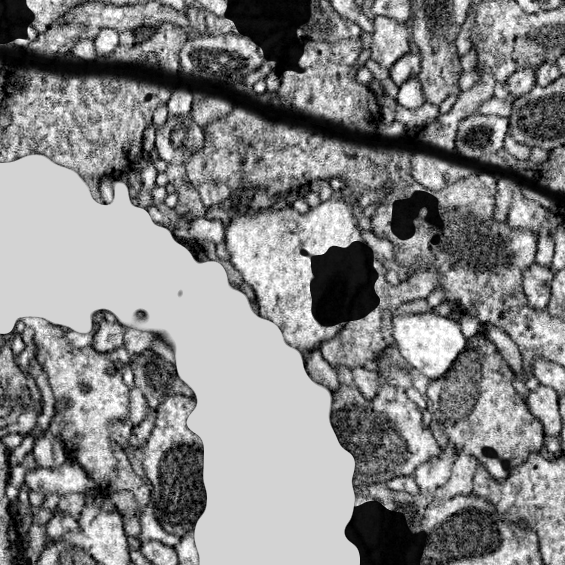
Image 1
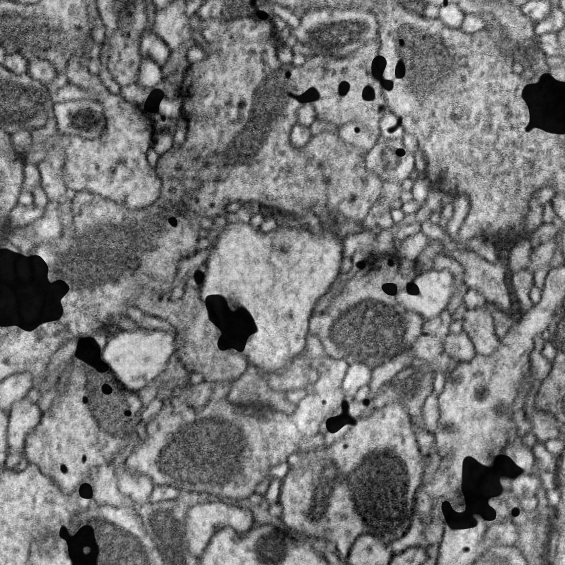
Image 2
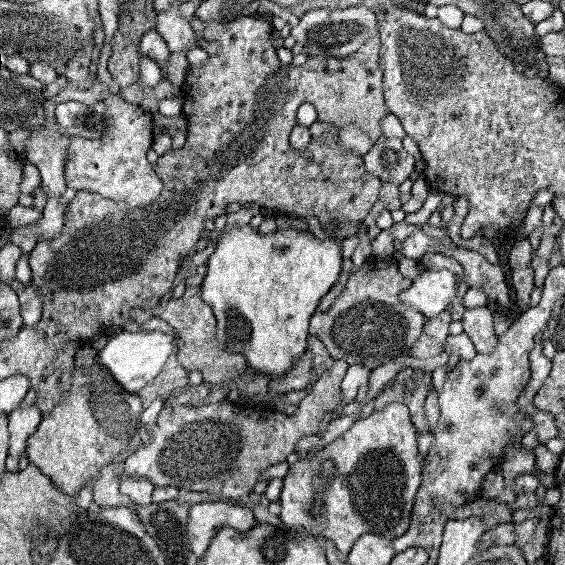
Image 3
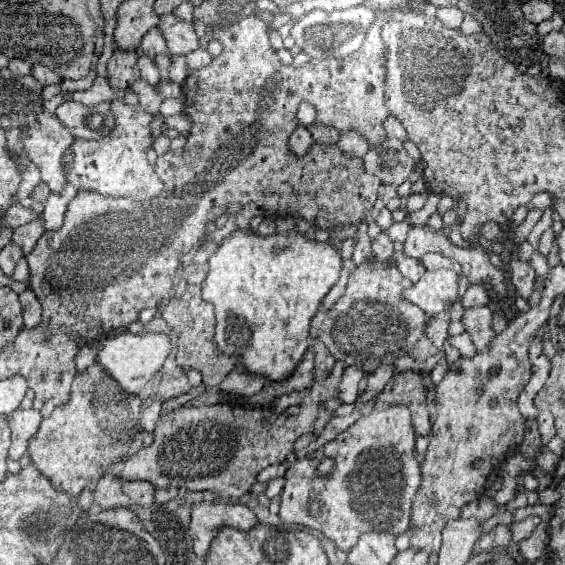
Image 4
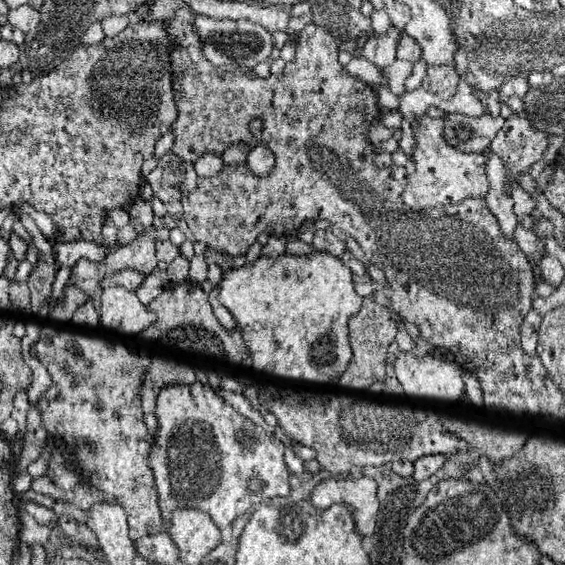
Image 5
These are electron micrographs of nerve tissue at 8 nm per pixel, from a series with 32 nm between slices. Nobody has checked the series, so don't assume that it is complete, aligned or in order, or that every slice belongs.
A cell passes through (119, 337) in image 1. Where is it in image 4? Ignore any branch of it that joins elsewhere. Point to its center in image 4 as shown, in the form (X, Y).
(465, 348)

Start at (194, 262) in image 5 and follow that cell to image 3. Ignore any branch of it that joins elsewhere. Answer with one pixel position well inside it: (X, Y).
(362, 254)

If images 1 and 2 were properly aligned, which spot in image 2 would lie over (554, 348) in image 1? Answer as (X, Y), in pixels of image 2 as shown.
(13, 360)

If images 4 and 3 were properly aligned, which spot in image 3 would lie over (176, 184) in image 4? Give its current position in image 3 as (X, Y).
(176, 184)

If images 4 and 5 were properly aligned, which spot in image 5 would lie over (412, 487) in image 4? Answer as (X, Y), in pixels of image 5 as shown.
(156, 467)

